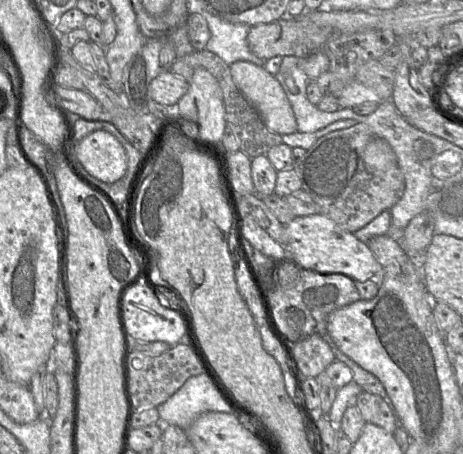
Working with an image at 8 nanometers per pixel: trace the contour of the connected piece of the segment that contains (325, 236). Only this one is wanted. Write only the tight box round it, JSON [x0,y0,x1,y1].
[285,213,382,282]

